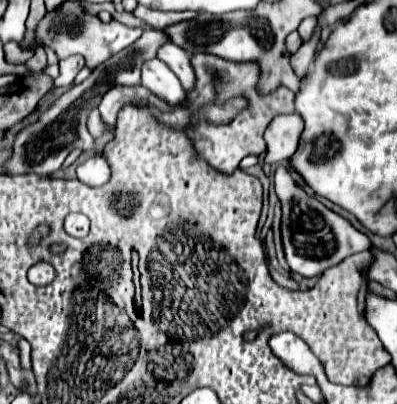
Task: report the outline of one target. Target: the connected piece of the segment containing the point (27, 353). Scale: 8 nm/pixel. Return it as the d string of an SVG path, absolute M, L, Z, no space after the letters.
M22 339L17 344L20 351L20 365L22 369L30 371L32 369L32 359L31 359L31 346L25 339Z

